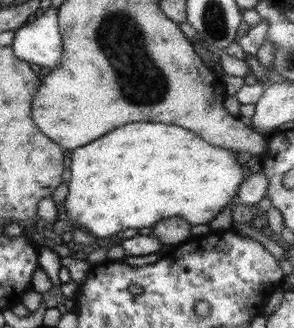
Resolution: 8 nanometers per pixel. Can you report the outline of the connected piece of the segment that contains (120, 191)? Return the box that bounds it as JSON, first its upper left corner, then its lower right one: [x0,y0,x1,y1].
[54,123,245,241]

